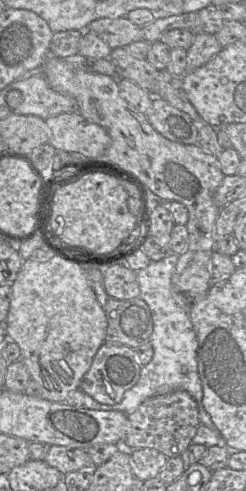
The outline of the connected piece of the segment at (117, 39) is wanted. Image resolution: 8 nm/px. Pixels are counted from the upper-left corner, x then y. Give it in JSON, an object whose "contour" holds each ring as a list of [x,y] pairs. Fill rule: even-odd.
{"contour":[[[126,16],[94,20],[85,31],[96,34],[111,49],[127,47],[133,42],[143,40],[143,29],[133,24]]]}

